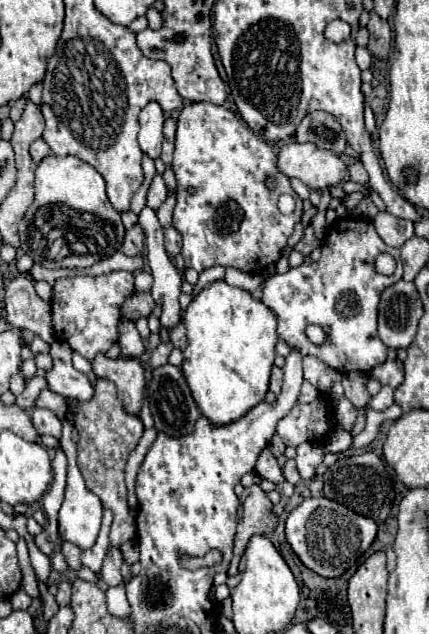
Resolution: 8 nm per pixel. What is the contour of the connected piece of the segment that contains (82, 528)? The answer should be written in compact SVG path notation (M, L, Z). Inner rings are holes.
M63 421L60 446L66 454L68 467L65 501L63 501L61 511L59 511L59 533L63 535L65 541L75 543L77 547L89 549L89 547L95 545L95 539L97 539L97 533L99 533L99 527L101 527L103 505L101 505L101 499L85 487L85 481L83 481L79 469L77 469L77 431L69 421Z

